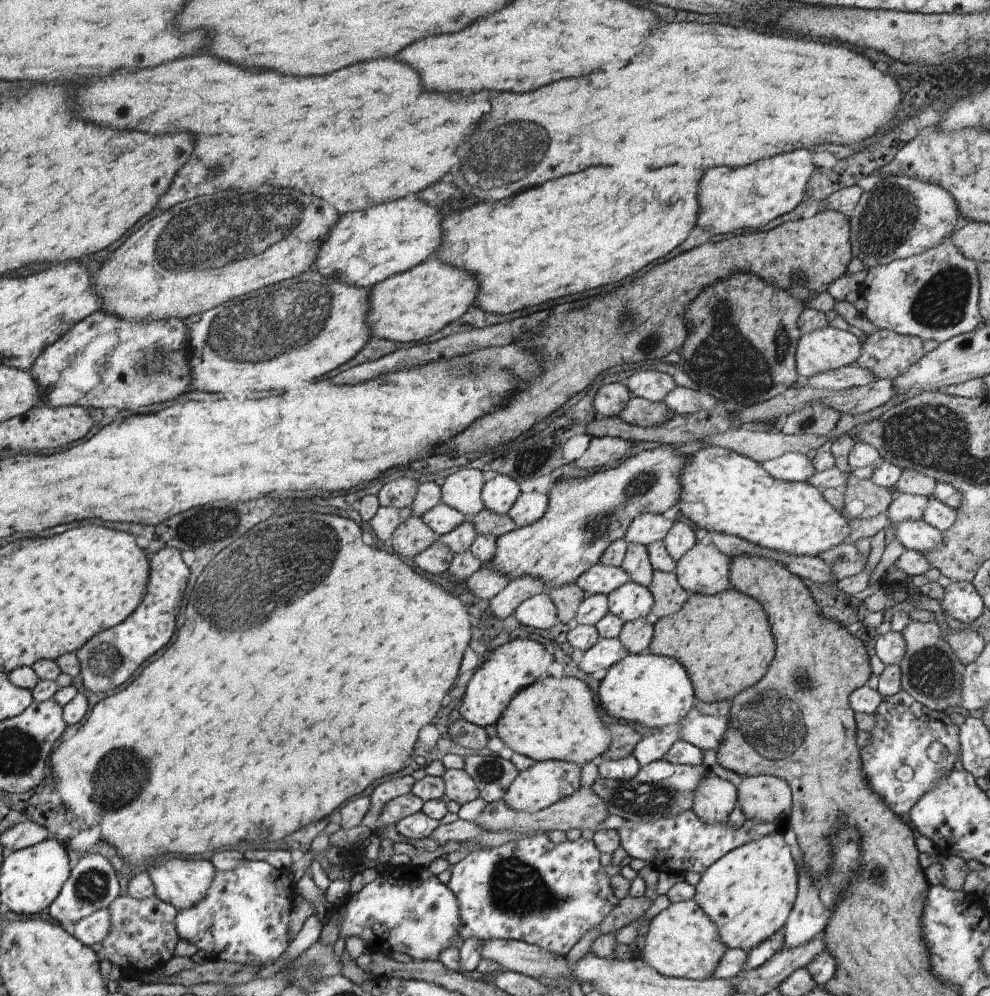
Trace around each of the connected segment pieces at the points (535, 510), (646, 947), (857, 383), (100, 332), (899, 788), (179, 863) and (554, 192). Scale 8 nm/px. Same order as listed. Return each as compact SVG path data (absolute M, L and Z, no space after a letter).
M528 491L516 496L506 515L517 528L524 527L541 518L547 504L547 495L536 491Z
M690 900L670 903L665 910L651 918L638 958L661 976L702 980L710 979L725 950L715 924Z
M852 363L838 370L827 370L827 372L809 376L805 380L805 385L803 387L813 388L813 390L837 392L849 388L865 386L865 384L876 380L876 378L871 376L869 370L857 368L857 366L853 366Z
M95 311L75 324L71 330L65 332L55 343L49 347L44 347L39 358L36 359L36 362L32 364L28 371L31 373L33 380L36 381L37 390L40 392L40 401L37 405L49 405L53 408L70 407L73 405L83 408L107 408L109 406L119 410L134 411L139 406L149 406L149 404L155 404L155 402L167 402L167 400L175 396L181 396L182 392L189 390L189 357L189 332L185 330L182 319L157 319L153 322L124 321L123 319L118 319L115 315Z
M903 690L895 695L882 696L881 704L873 712L873 728L868 731L869 740L859 749L861 772L867 778L871 790L881 796L887 808L902 820L907 821L907 814L913 804L952 770L960 754L958 742L959 728L944 714L925 716L909 712L909 706L917 704Z
M170 858L163 862L156 859L156 863L154 859L145 872L153 886L154 897L165 904L171 904L176 910L185 910L205 898L205 894L209 891L209 884L213 881L213 872L216 870L207 860Z
M605 166L601 168L599 192L599 168L585 168L577 174L551 180L549 184L543 183L541 188L527 189L509 199L489 204L481 201L465 210L447 214L440 222L440 246L432 256L443 264L471 272L477 285L473 306L489 314L509 314L569 294L617 284L643 266L663 258L687 238L696 224L695 192L699 178L701 170L697 168L665 166L649 170L639 184L629 184L627 180L627 184L621 186L617 170Z

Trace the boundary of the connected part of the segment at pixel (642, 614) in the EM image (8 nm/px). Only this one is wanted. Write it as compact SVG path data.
M628 580L610 592L607 598L608 612L615 614L624 623L639 618L650 618L654 600L647 587L642 587Z

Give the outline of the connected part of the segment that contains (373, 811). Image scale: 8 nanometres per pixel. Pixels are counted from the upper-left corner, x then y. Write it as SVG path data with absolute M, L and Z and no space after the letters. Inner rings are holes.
M397 776L397 778L391 778L391 780L385 780L385 782L377 784L371 791L369 808L359 826L367 827L369 830L372 829L377 822L379 810L383 808L383 804L397 796L410 793L413 784L414 780L411 776Z

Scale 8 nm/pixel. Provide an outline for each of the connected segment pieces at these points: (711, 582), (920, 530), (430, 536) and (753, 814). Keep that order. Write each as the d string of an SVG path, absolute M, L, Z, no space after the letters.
M695 542L676 562L678 585L691 593L704 595L729 589L728 574L732 560L711 542Z
M905 520L894 524L895 539L905 549L929 552L941 548L941 532L920 520Z
M411 514L393 531L390 544L395 555L412 558L431 547L437 538L421 517Z
M770 775L744 777L736 788L736 800L743 817L758 823L785 819L792 807L790 787Z

